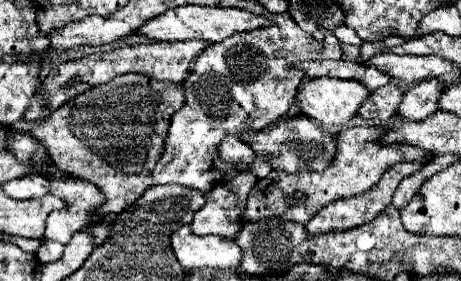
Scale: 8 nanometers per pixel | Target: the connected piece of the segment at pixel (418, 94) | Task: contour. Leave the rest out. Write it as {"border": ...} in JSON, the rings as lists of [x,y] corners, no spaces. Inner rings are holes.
{"border":[[[427,80],[413,84],[405,94],[397,108],[397,114],[407,120],[425,120],[431,112],[437,110],[437,100],[443,88],[439,80]]]}

